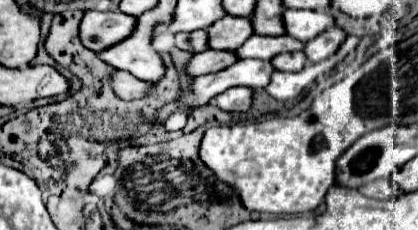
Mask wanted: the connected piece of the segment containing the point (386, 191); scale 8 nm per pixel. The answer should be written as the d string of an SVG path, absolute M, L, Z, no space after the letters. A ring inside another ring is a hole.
M379 179L379 181L367 183L367 185L359 187L359 191L367 197L373 197L373 199L393 199L399 195L397 187L391 185L391 179Z

